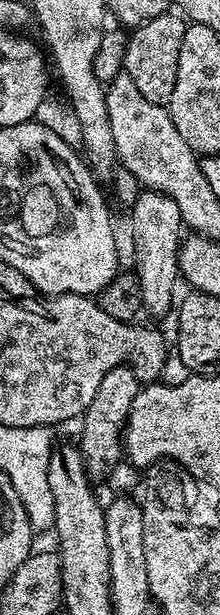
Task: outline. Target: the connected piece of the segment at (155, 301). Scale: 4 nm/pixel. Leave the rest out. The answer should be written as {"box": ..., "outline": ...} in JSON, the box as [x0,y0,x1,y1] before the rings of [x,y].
{"box":[128,190,183,315],"outline":[[[142,190],[135,205],[131,209],[133,215],[129,219],[128,230],[133,241],[132,270],[139,281],[141,306],[144,314],[165,315],[174,310],[173,282],[178,282],[179,268],[177,255],[181,251],[183,240],[183,224],[179,207],[171,197],[158,191]]]}

